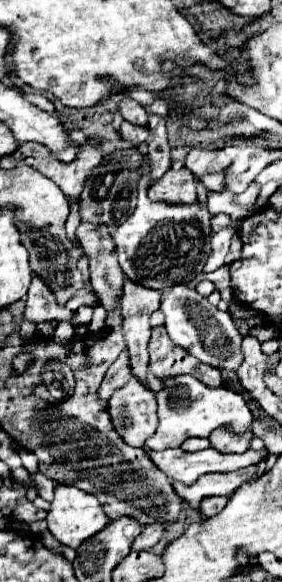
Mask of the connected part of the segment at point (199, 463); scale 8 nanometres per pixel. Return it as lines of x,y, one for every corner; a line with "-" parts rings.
182,448
168,450
150,450
150,460
172,480
182,484
194,484
202,474
208,472
230,472
250,464
258,464
264,452
246,450
244,454
222,454
214,448
206,448
200,452
186,452

